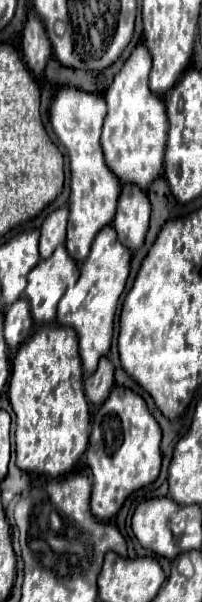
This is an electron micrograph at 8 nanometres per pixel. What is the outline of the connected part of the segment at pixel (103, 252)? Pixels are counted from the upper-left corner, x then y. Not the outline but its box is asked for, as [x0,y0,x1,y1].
[56,225,132,375]

